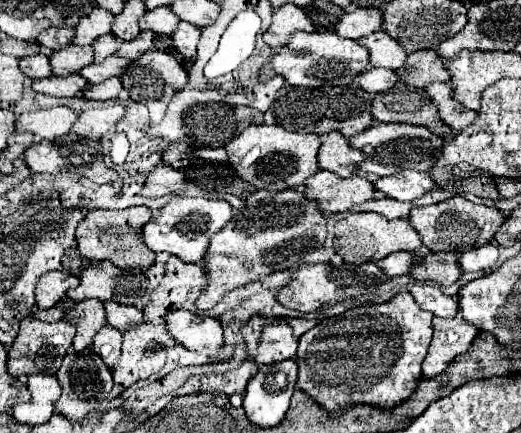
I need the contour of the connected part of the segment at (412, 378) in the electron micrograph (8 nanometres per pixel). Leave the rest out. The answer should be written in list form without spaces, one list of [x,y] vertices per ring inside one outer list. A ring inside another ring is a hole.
[[[397,293],[381,305],[363,305],[333,319],[323,319],[317,327],[299,337],[297,385],[327,413],[343,413],[357,405],[395,409],[417,389],[421,361],[431,341],[429,311],[423,311],[411,293]]]

